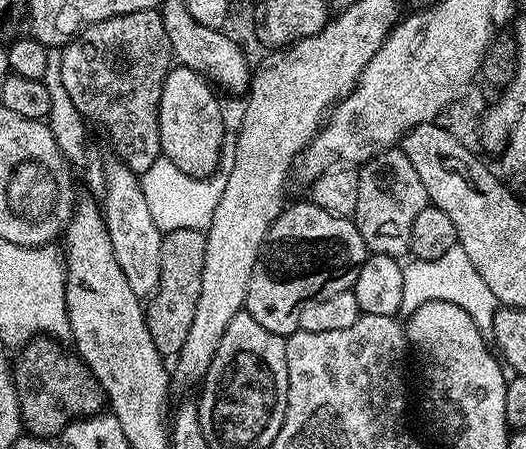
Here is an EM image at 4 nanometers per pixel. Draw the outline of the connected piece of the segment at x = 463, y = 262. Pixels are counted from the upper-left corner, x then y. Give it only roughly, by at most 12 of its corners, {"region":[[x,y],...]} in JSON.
{"region":[[461,246],[403,265],[400,312],[459,305],[484,335],[499,310]]}

